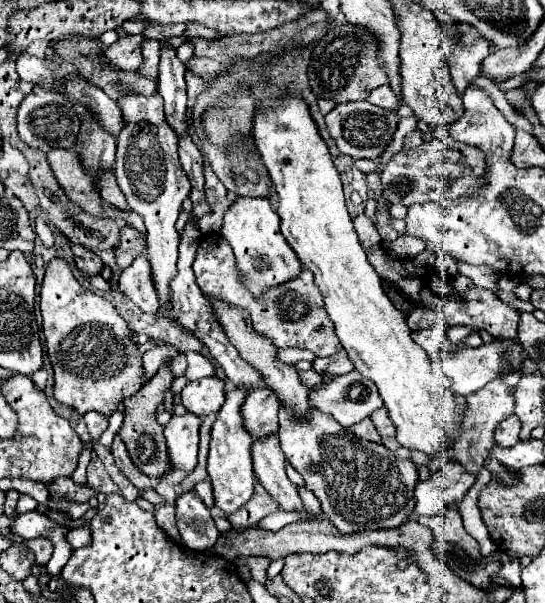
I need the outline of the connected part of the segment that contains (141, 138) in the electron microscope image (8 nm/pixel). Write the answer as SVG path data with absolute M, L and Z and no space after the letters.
M123 94L119 100L119 108L125 116L125 128L117 138L117 160L115 160L115 176L121 192L125 194L129 208L135 210L147 226L147 258L153 270L153 282L161 302L167 302L167 286L171 278L175 278L177 268L177 246L179 234L175 230L175 220L181 212L183 200L191 192L191 184L187 174L181 168L177 146L179 138L175 130L167 124L163 112L163 98L159 94L153 96L137 96Z

